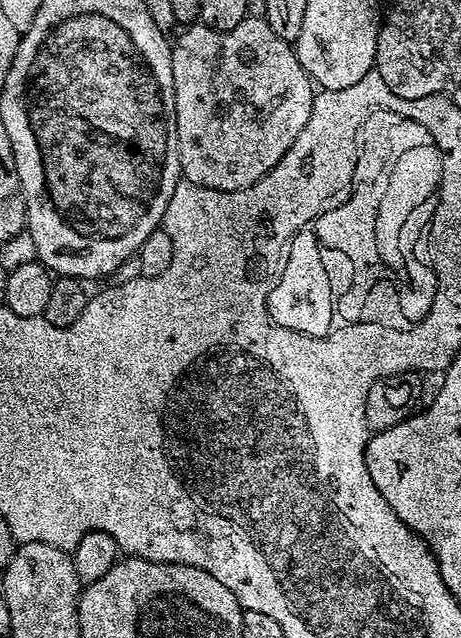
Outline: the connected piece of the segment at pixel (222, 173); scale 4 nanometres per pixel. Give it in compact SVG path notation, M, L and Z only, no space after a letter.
M246 18L229 31L188 25L171 44L174 105L178 125L180 173L194 185L219 191L237 191L254 185L286 157L298 133L310 121L314 84L288 43L265 19Z

